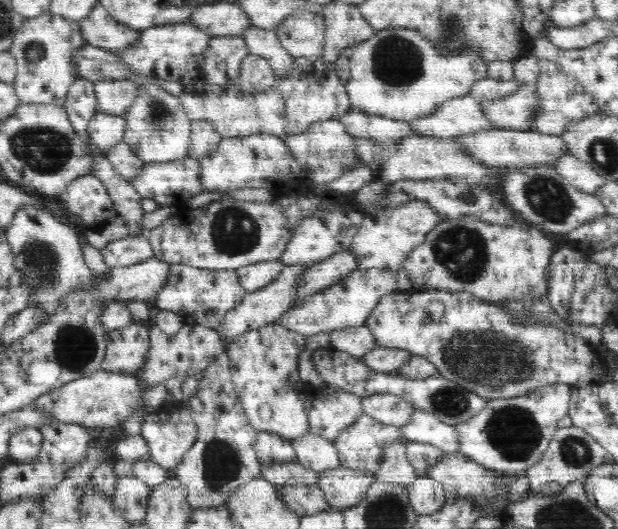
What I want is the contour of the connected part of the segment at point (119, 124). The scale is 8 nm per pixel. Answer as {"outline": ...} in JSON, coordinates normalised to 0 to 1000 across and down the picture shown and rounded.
{"outline":[[[157,212],[144,229],[141,248],[144,265],[170,293],[183,274],[199,268],[204,227],[199,217]]]}

